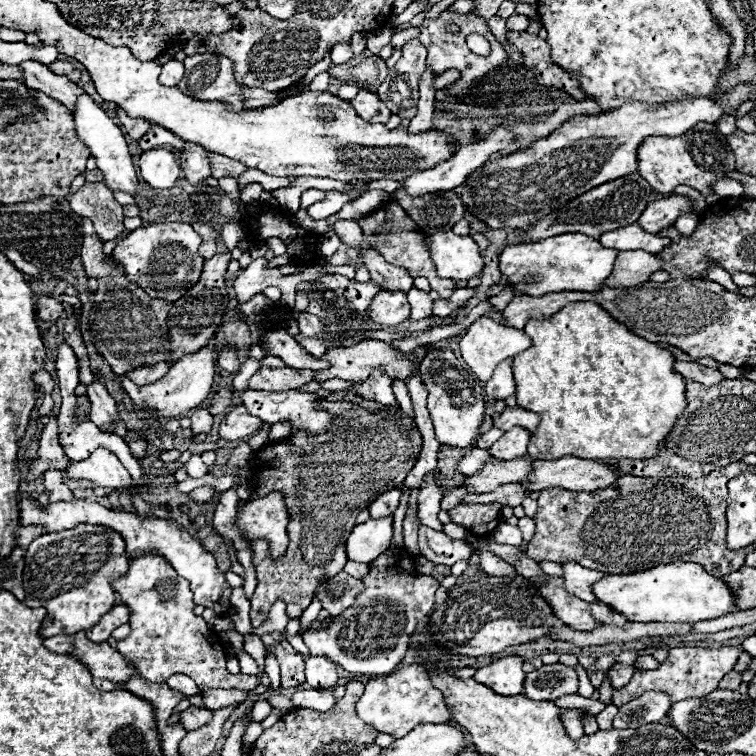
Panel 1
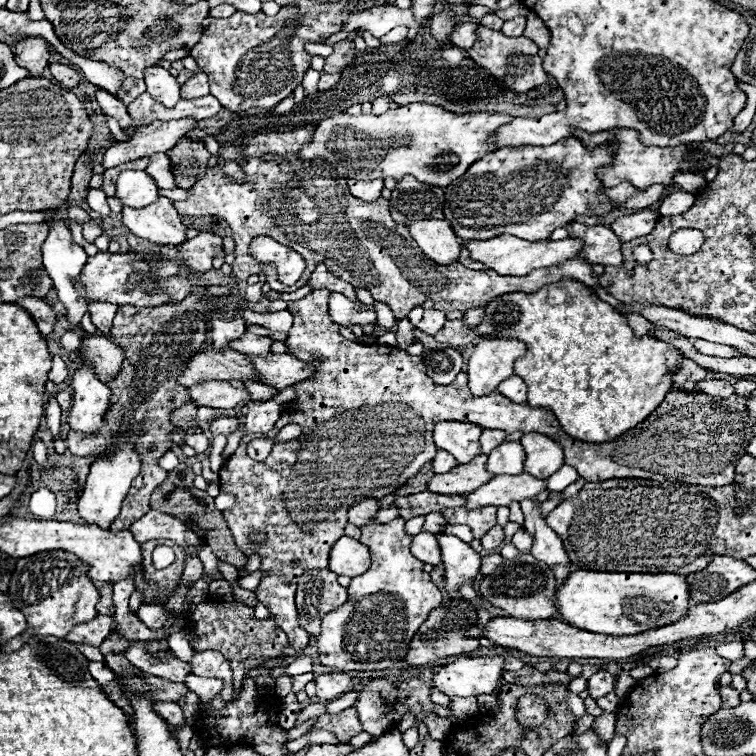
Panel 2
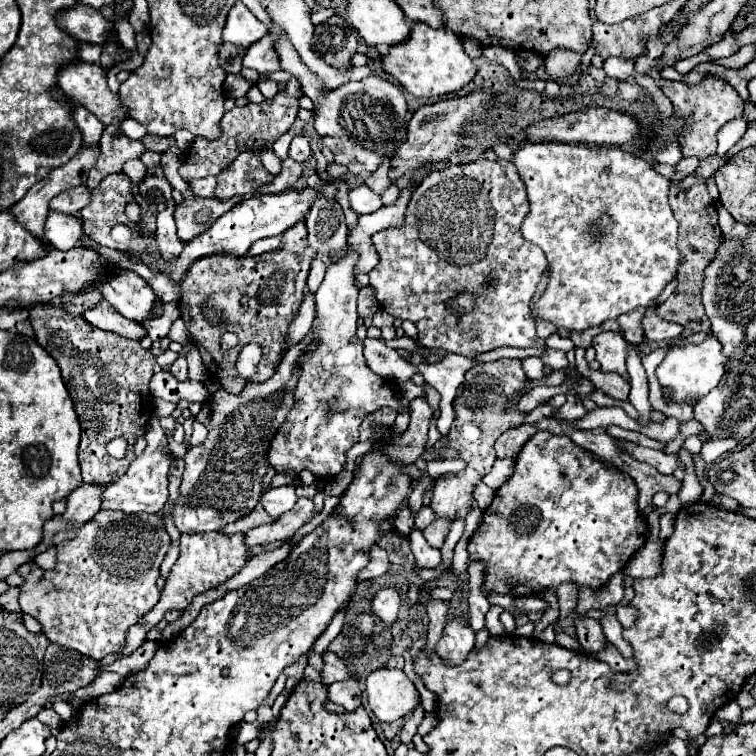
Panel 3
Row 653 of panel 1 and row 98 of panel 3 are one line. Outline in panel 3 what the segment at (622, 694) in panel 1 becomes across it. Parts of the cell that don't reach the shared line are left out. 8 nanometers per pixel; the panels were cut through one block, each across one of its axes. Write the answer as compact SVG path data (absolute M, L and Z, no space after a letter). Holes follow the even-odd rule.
M706 76L698 86L686 86L684 82L664 82L662 92L672 100L674 110L678 116L682 116L688 124L686 134L680 138L680 148L684 156L698 156L708 158L716 154L716 132L736 116L744 112L744 100L738 96L738 92L724 80Z

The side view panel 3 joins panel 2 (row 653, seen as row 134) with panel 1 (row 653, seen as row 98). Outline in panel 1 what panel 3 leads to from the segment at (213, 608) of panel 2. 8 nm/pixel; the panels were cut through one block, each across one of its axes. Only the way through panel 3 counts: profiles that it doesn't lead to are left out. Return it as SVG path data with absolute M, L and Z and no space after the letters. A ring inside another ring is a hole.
M282 640L278 646L268 646L280 664L282 670L282 688L292 688L304 682L304 658L290 646L290 642Z

